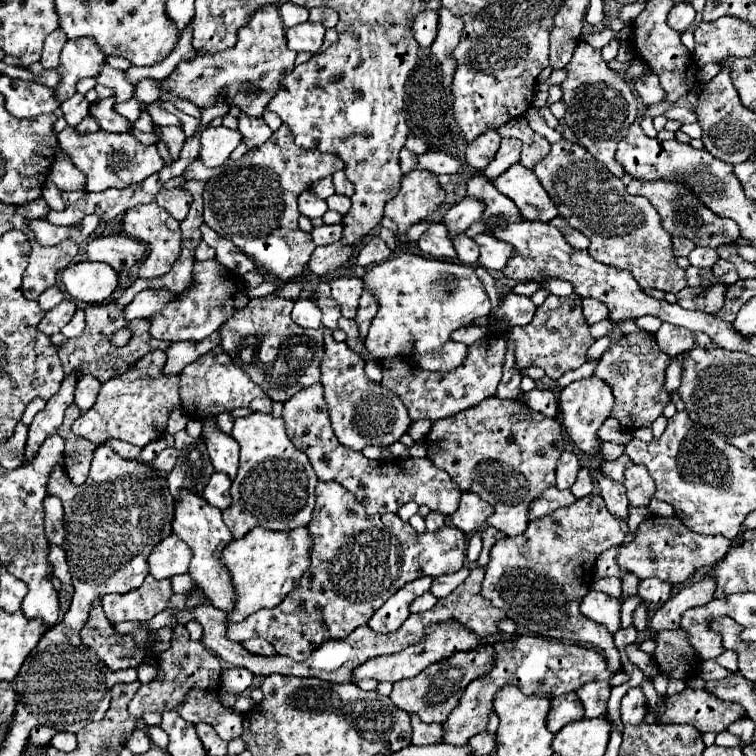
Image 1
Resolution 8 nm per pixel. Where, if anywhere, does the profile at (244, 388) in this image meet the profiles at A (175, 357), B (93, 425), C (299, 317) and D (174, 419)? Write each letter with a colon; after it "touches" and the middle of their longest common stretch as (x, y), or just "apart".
A: touches (197, 357)
B: touches (177, 389)
C: apart
D: touches (184, 411)

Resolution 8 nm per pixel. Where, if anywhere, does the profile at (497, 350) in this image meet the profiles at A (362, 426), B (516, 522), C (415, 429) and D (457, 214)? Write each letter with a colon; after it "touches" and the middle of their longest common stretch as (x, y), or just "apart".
A: touches (399, 398)
B: touches (464, 409)
C: touches (422, 418)
D: apart

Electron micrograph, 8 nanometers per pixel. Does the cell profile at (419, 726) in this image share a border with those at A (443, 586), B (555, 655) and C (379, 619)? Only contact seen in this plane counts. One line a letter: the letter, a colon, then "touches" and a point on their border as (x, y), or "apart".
A: apart
B: touches (442, 733)
C: apart

